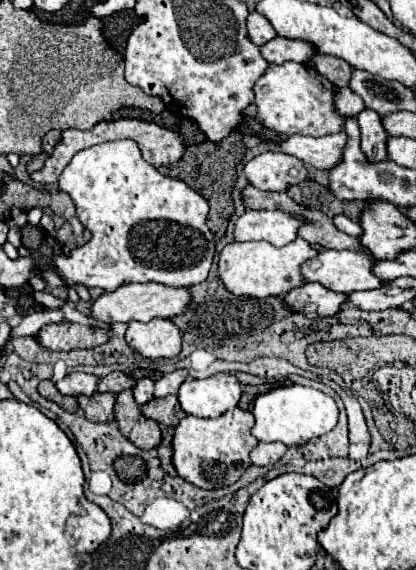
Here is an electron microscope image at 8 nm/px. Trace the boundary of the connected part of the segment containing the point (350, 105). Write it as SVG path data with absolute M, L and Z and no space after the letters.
M349 87L345 89L337 89L335 93L335 109L337 113L341 113L343 117L353 117L359 115L363 111L363 101L361 97L357 97L357 93L353 93Z

